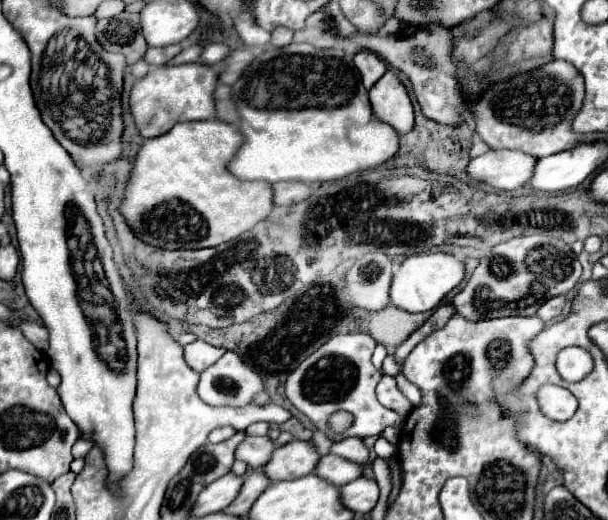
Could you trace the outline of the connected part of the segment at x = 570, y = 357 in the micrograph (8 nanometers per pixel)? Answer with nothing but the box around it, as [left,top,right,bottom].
[556,347,592,381]

